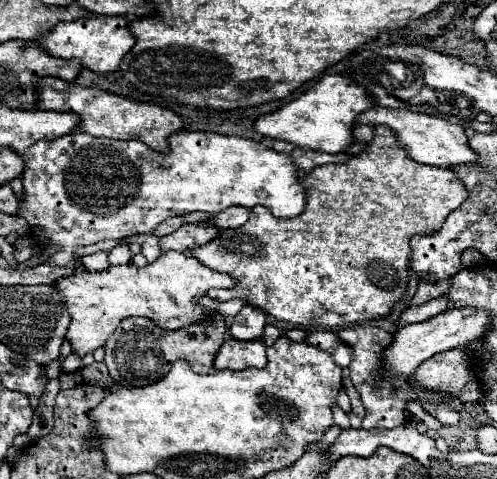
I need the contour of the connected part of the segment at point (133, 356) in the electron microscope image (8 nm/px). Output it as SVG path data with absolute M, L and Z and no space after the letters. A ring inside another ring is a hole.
M126 318L120 324L120 328L110 336L110 340L104 344L106 350L104 364L108 366L112 380L126 388L148 386L158 382L170 372L170 366L176 360L186 360L196 374L210 374L214 372L212 362L218 348L224 342L224 332L226 332L226 324L222 318L208 324L192 324L188 328L180 328L172 332L166 332L148 318Z

